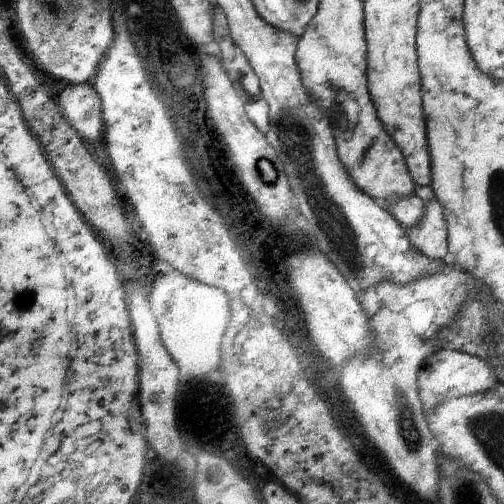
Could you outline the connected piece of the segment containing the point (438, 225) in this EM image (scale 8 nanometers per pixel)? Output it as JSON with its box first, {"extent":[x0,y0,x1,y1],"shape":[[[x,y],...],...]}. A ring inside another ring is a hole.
{"extent":[404,198,449,259],"shape":[[[434,198],[424,201],[424,214],[413,227],[404,228],[410,244],[431,259],[449,259],[447,222],[443,206]]]}

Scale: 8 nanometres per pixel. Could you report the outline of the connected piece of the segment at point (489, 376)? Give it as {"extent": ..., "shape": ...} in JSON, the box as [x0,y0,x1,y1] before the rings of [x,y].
{"extent":[417,349,497,413],"shape":[[[440,349],[437,353],[428,356],[424,366],[417,371],[419,397],[426,413],[429,413],[435,405],[445,399],[457,399],[464,395],[473,395],[496,388],[497,382],[488,362],[456,349]]]}

